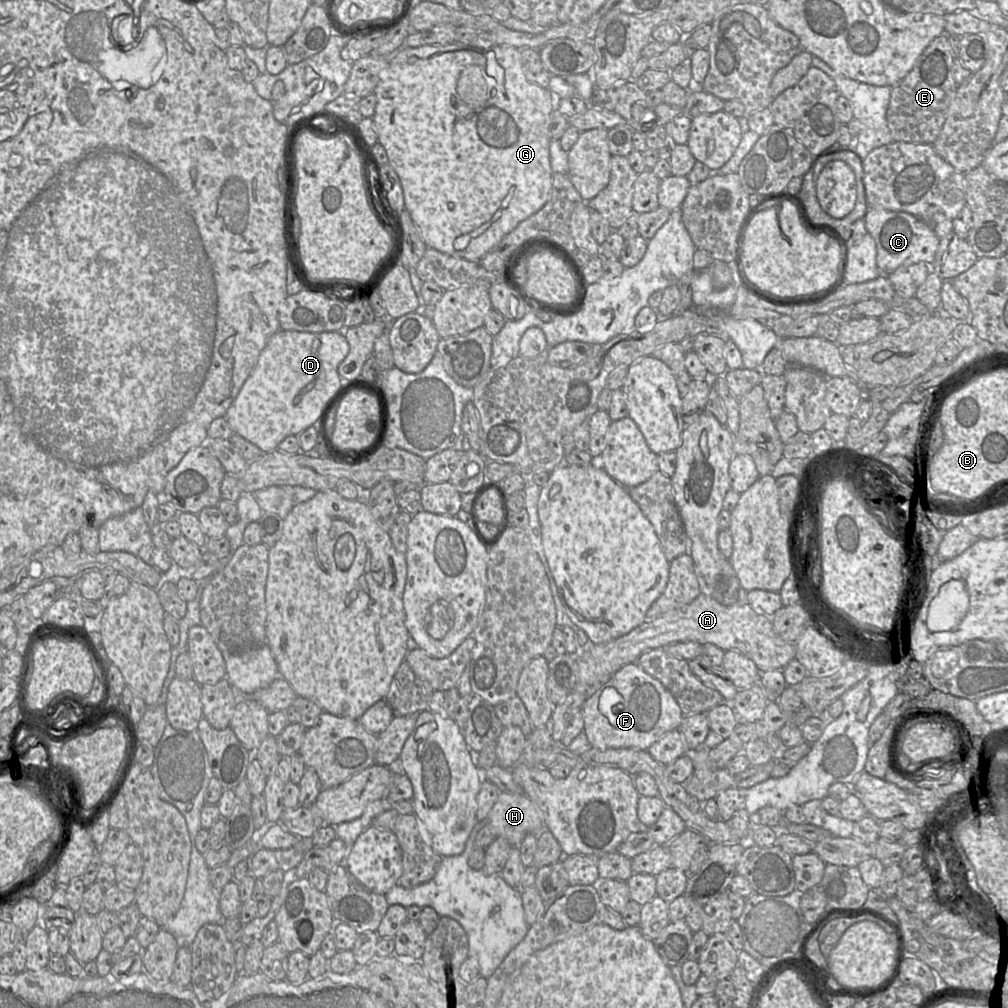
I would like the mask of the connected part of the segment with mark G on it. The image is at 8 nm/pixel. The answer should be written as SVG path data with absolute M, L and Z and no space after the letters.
M451 43L448 45L424 45L401 47L388 58L388 65L378 75L373 93L377 103L374 116L378 143L386 150L389 164L397 173L404 194L405 208L419 230L428 248L469 261L479 261L521 221L539 211L550 199L553 171L550 164L550 115L555 108L556 97L548 89L538 86L525 77L521 52L510 45L494 45L479 48L472 45Z

